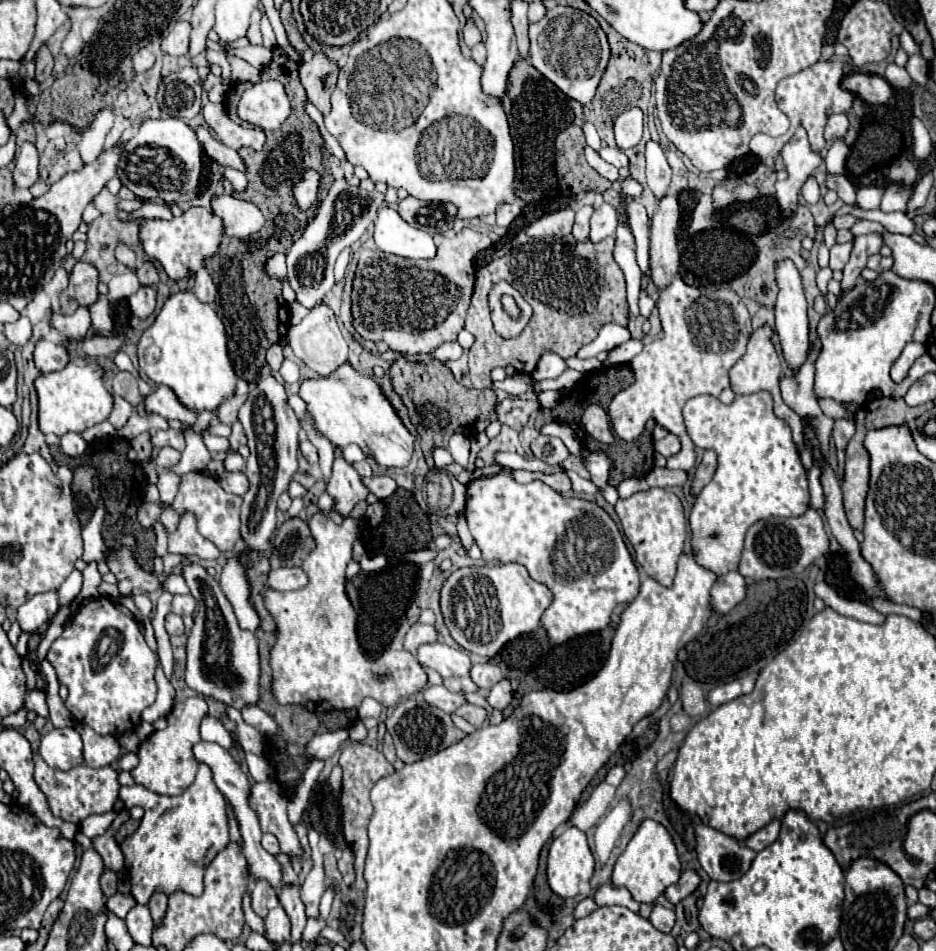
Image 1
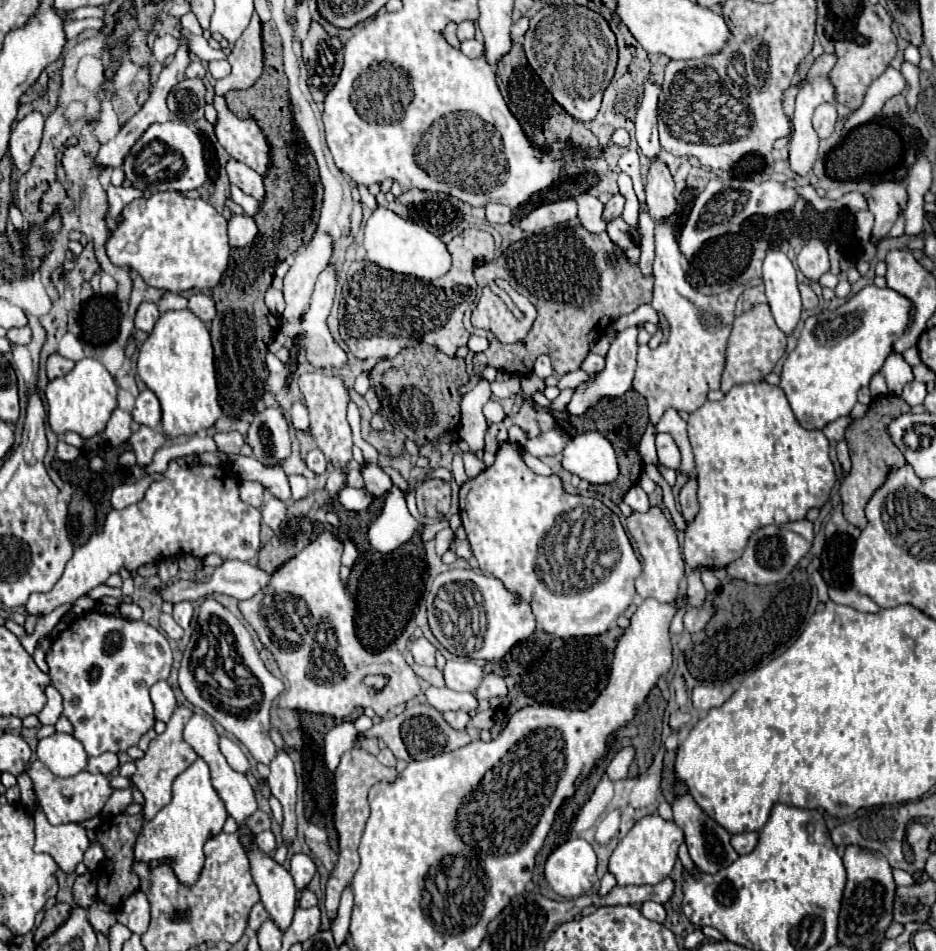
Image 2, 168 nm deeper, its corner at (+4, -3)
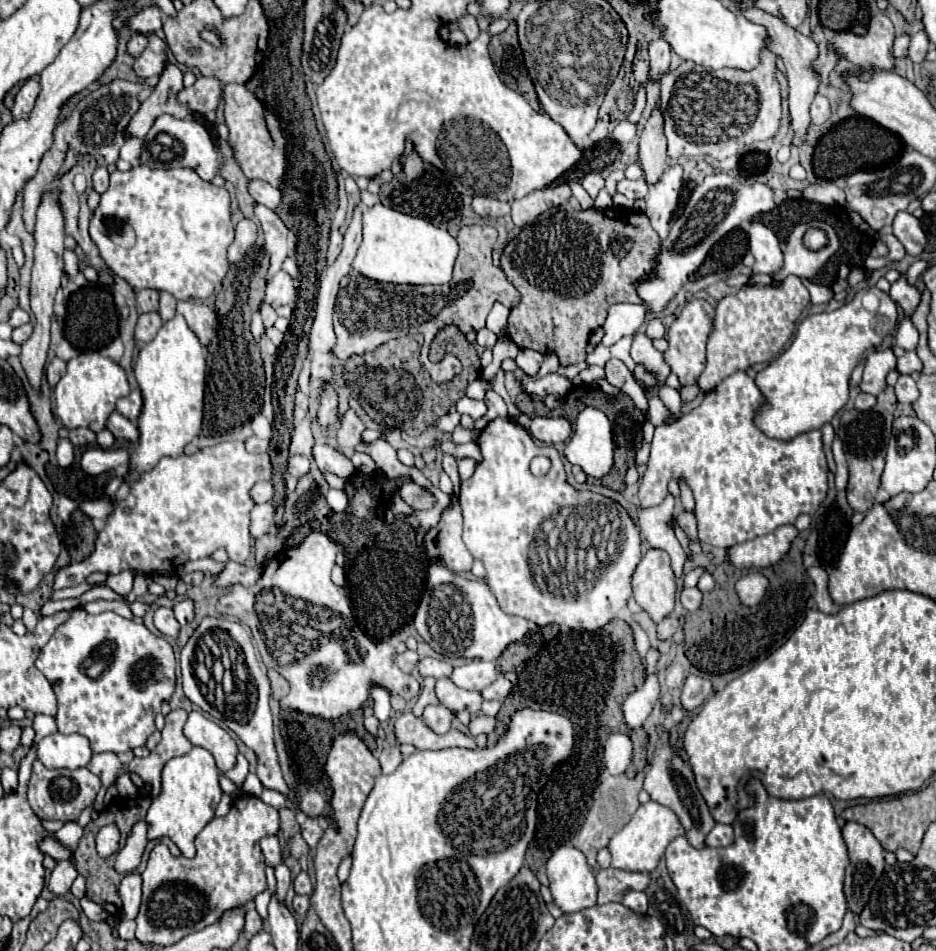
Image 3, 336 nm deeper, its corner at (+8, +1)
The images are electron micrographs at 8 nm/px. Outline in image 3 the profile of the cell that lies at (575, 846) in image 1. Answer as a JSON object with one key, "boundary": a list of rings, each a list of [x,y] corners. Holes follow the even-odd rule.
{"boundary":[[[558,848],[546,864],[552,902],[564,914],[580,912],[584,908],[596,906],[596,878],[584,858],[576,848]]]}

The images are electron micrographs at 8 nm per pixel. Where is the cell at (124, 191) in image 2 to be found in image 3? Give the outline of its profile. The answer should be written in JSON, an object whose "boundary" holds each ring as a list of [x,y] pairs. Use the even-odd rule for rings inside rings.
{"boundary":[[[98,166],[98,168],[94,170],[92,180],[94,180],[94,186],[92,186],[92,188],[94,188],[98,194],[102,194],[102,192],[108,188],[108,170],[106,170],[104,166]]]}

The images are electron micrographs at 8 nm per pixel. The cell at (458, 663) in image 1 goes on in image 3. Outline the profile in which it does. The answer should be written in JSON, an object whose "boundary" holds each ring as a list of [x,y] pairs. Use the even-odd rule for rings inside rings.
{"boundary":[[[472,660],[464,666],[454,668],[452,682],[466,690],[484,690],[500,676],[496,662],[484,662],[484,660]]]}

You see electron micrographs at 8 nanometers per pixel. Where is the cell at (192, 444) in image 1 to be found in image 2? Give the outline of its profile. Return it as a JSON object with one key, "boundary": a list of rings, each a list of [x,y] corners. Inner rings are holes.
{"boundary":[[[148,474],[136,482],[130,482],[130,484],[122,484],[118,488],[114,488],[112,492],[112,508],[116,510],[122,510],[122,508],[128,508],[136,502],[140,502],[140,498],[144,498],[144,492],[148,490],[148,486],[152,482],[158,482],[160,478],[164,478],[162,474]]]}

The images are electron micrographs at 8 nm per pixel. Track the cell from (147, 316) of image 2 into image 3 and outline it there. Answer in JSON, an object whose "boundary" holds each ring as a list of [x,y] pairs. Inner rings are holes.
{"boundary":[[[152,312],[152,314],[142,314],[142,316],[138,318],[138,324],[136,324],[136,334],[134,334],[136,342],[138,342],[138,344],[150,342],[150,340],[156,336],[156,332],[160,330],[160,326],[162,326],[162,320],[160,320],[160,316],[158,316],[156,312]]]}

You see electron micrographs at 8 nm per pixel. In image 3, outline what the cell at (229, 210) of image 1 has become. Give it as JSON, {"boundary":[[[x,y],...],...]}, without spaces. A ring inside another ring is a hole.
{"boundary":[[[240,220],[238,226],[236,226],[236,238],[228,250],[228,260],[230,264],[236,264],[236,262],[242,262],[246,252],[256,244],[256,238],[258,238],[258,228],[252,220]]]}

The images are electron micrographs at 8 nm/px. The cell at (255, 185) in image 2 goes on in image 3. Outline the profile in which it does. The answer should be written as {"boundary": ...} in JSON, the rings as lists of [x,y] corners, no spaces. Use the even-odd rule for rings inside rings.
{"boundary":[[[252,180],[252,182],[248,182],[248,190],[250,190],[250,196],[252,196],[258,204],[268,206],[270,210],[276,210],[276,208],[282,206],[282,192],[280,192],[280,188],[270,186],[268,182]]]}

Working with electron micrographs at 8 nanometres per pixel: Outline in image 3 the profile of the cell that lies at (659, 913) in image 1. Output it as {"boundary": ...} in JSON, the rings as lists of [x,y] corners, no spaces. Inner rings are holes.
{"boundary":[[[630,890],[624,900],[622,900],[624,906],[628,906],[630,910],[636,910],[638,914],[646,914],[648,910],[648,898],[644,892],[636,892],[636,890]]]}

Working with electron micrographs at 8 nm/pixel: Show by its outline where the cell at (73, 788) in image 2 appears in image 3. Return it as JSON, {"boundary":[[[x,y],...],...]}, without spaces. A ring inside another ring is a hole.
{"boundary":[[[34,760],[32,778],[28,782],[28,802],[40,820],[74,822],[78,820],[80,812],[94,802],[98,790],[100,790],[100,778],[96,778],[96,774],[92,774],[88,768],[50,770],[40,760]]]}

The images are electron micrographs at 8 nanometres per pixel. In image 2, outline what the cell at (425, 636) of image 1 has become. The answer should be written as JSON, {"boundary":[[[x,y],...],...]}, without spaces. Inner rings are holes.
{"boundary":[[[424,636],[412,640],[410,646],[408,646],[408,650],[410,650],[410,654],[412,654],[412,658],[414,658],[416,664],[424,664],[424,666],[434,666],[436,664],[436,660],[434,660],[436,648]]]}

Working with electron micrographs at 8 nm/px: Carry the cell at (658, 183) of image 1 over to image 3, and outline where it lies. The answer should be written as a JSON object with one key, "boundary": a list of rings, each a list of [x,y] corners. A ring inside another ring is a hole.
{"boundary":[[[658,38],[650,44],[650,66],[652,66],[650,76],[652,78],[660,80],[664,76],[666,68],[670,66],[670,54],[672,54],[672,50],[670,50],[668,42],[664,42],[664,38]]]}

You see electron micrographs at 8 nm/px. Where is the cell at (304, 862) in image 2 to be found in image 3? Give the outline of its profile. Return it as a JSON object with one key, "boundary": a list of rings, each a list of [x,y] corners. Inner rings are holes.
{"boundary":[[[304,870],[294,878],[294,890],[296,894],[308,894],[308,896],[312,894],[312,882]]]}

